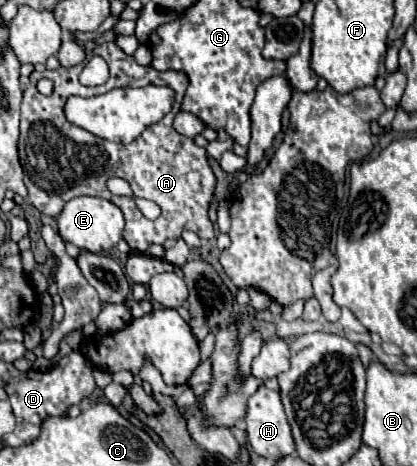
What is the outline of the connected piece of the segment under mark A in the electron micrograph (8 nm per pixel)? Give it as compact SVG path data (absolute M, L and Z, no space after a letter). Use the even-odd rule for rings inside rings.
M115 42L95 46L91 56L101 56L107 62L111 72L109 80L101 86L91 88L79 82L79 74L83 66L87 64L87 60L71 68L59 66L57 70L31 74L31 84L25 88L23 102L21 102L21 136L19 136L19 158L25 170L25 186L29 190L29 200L39 212L57 218L63 206L71 198L77 198L77 196L105 198L113 202L117 208L121 208L125 216L123 240L133 250L139 250L139 252L145 252L151 244L163 244L167 238L177 240L181 238L183 230L191 230L199 238L211 240L215 236L215 228L213 228L213 222L209 220L209 206L213 200L217 178L207 162L205 148L197 146L193 138L181 136L173 128L173 118L181 110L181 100L189 86L187 76L173 70L159 72L151 66L139 66L133 60L133 56L127 56ZM41 78L47 78L53 82L51 96L43 96L37 90L37 82ZM149 84L173 88L177 92L175 106L163 120L149 126L131 144L101 140L93 136L91 132L85 132L83 128L77 128L75 124L69 124L69 120L65 120L63 108L69 96L89 98L95 94L105 94L113 88L123 88L123 86L137 88L137 86L149 86ZM111 176L127 180L133 196L111 194L107 188L107 180ZM135 198L153 200L161 208L161 216L157 220L147 220L137 208Z

